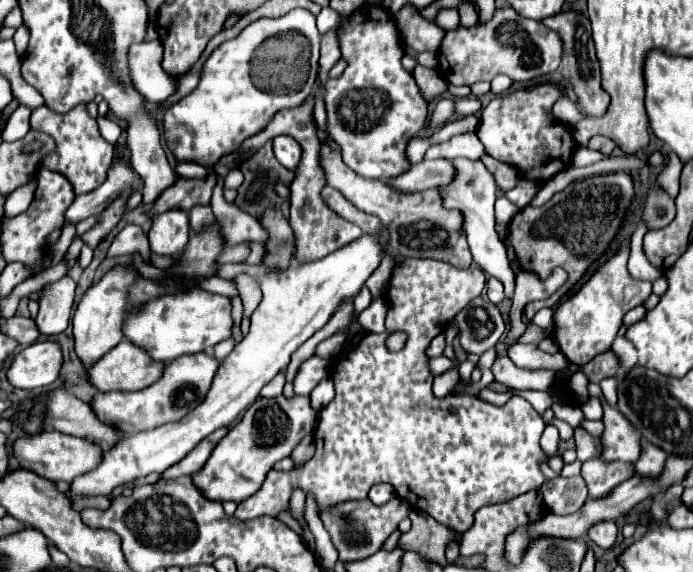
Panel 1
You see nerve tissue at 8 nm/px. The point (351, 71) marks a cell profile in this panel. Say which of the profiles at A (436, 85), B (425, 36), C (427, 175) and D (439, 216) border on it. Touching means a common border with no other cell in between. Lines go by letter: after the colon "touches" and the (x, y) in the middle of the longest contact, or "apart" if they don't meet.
A: touches (418, 88)
B: touches (395, 22)
C: touches (400, 174)
D: touches (357, 172)

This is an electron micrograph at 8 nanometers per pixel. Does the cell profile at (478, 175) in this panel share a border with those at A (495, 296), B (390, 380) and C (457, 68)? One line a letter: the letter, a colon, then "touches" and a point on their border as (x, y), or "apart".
A: touches (501, 283)
B: touches (480, 268)
C: apart

